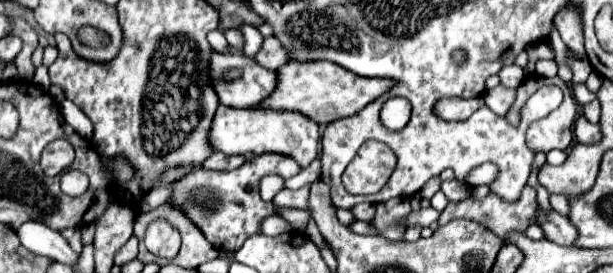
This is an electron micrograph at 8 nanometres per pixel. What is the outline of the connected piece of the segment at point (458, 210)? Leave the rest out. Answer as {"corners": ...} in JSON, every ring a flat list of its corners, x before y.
{"corners":[[526,185,524,191,522,191,520,201,516,201,516,203,506,203,498,195,492,195,492,193,488,197,484,197,484,199,478,199,478,201,472,201,472,199,460,201,460,203,452,203,450,201,444,211,442,211,442,215,440,215,438,225,444,225,444,223,448,223,452,219,478,221,480,225,486,225,486,229,490,229,492,233,498,233,498,237,504,239,504,245,508,245,510,243,508,235,514,233,514,231,516,233,524,233,530,225,536,223,534,217,536,217,536,189,530,187,530,185]]}

